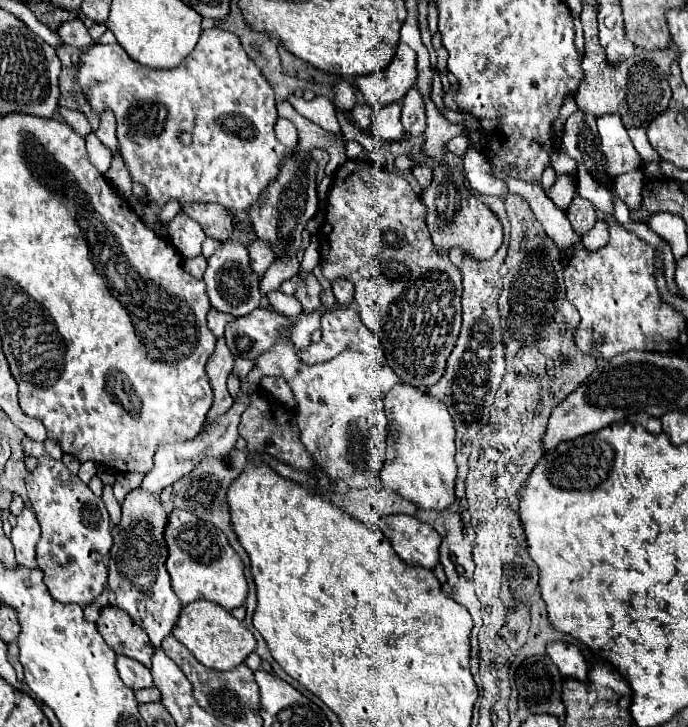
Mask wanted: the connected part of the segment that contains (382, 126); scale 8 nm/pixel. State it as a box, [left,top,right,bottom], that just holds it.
[371,104,405,142]

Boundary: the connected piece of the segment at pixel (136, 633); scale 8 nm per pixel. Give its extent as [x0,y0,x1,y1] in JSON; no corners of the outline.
[97,606,153,668]

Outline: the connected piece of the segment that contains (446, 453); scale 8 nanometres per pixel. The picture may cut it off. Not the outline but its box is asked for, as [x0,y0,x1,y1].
[379,384,455,510]

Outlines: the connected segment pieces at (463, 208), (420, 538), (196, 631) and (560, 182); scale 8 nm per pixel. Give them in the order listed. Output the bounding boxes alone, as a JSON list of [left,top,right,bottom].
[[421,162,503,260],[375,516,441,568],[173,600,255,672],[545,174,577,210]]

